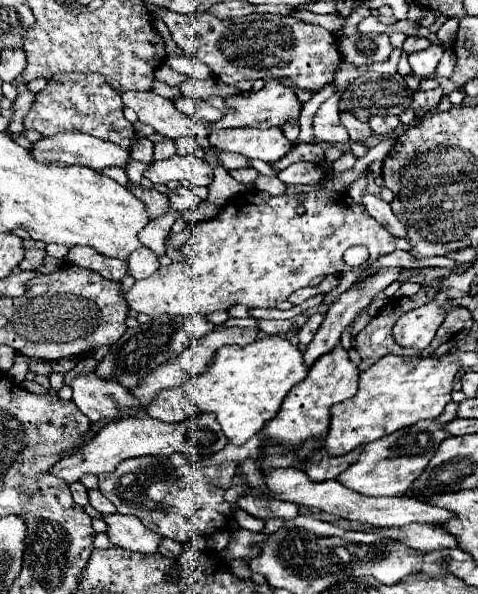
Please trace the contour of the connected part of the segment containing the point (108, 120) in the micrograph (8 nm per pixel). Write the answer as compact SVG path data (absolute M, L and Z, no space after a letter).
M56 73L48 77L46 87L36 95L32 109L24 117L24 127L34 129L42 135L56 135L60 131L82 131L98 139L130 149L134 127L122 115L122 99L116 89L108 85L102 75L84 75L84 73Z

